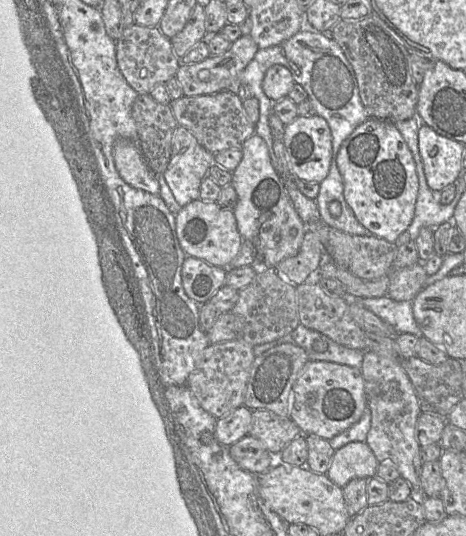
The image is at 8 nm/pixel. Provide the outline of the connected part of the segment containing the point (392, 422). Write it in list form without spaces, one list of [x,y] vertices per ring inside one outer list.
[[[365,351],[361,373],[364,380],[367,408],[371,411],[371,426],[366,437],[379,463],[390,463],[412,488],[411,497],[422,501],[421,446],[415,438],[417,418],[421,413],[414,387],[401,366],[401,360],[392,360],[373,351]]]

